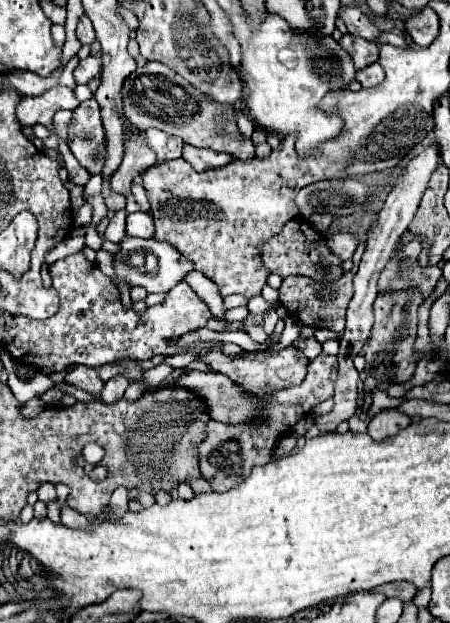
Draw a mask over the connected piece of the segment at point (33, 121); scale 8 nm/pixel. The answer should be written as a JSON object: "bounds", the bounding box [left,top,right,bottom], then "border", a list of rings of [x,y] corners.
{"bounds":[17,87,79,135],"border":[[[53,87],[39,97],[23,97],[17,107],[17,119],[21,125],[44,125],[50,135],[55,134],[53,115],[59,109],[75,109],[79,105],[73,89],[69,87]]]}

